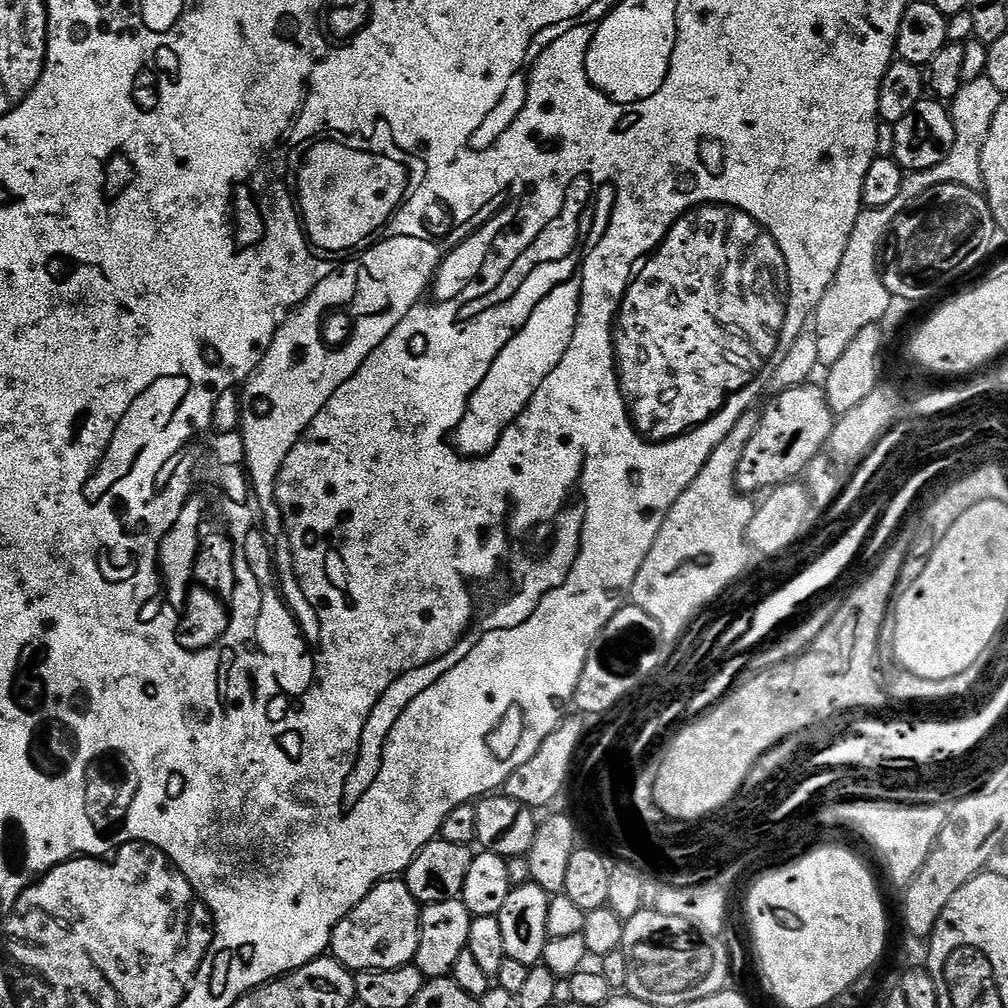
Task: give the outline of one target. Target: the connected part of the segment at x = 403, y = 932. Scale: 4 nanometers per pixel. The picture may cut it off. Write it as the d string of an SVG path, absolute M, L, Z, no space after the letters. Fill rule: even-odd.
M403 879L382 880L350 914L346 914L346 918L342 918L342 922L338 922L332 932L331 955L353 973L390 970L413 963L418 950L421 911L421 905L417 904L414 894L410 894Z

